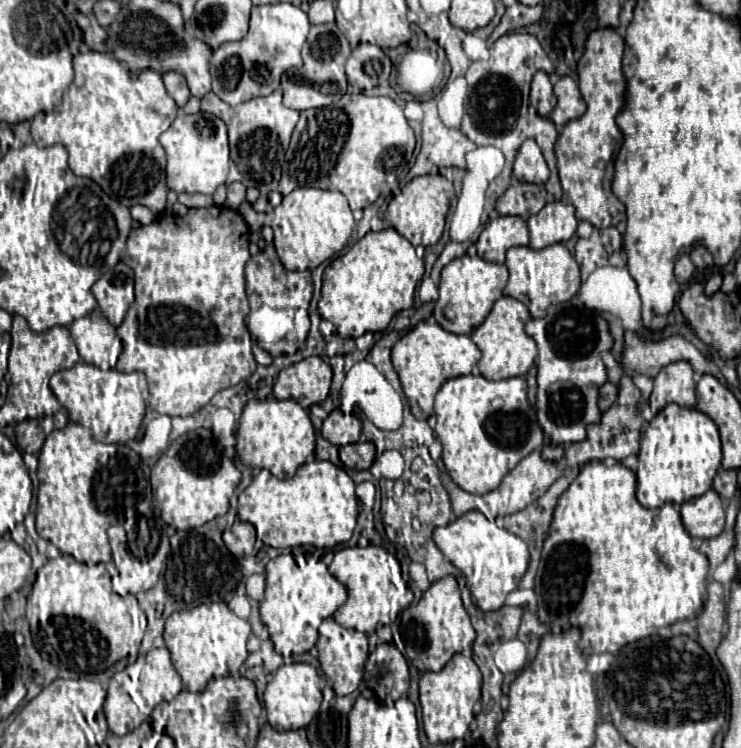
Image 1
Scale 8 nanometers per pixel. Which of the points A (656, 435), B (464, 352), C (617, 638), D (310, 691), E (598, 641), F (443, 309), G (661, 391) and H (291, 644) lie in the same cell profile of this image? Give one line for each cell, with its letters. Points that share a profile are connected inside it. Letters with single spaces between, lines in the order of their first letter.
A
B
C E
D
F
G
H

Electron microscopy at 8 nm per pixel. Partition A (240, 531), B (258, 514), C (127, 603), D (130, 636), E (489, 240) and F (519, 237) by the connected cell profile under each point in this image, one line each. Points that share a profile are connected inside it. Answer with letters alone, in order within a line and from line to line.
A
B
C D
E F

